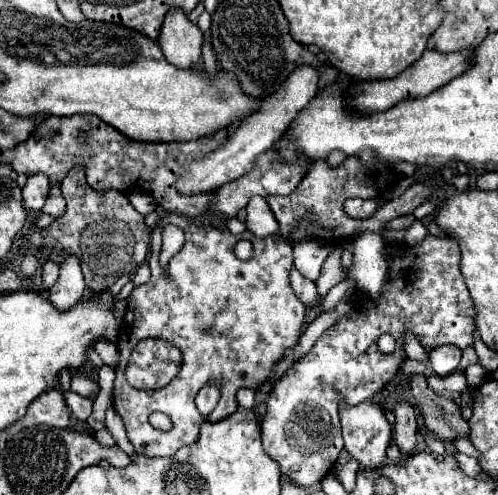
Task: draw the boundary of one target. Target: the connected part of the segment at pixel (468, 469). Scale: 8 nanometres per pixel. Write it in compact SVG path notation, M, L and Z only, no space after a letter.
M456 453L454 457L456 457L458 463L462 465L462 471L464 471L464 473L470 473L470 475L474 477L474 475L478 475L478 473L482 471L482 469L478 467L478 461L476 461L474 457L468 457L468 455L464 455L464 453Z

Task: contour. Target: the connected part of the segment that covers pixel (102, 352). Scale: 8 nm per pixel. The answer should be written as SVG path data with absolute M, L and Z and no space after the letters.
M98 341L98 343L94 345L94 349L96 349L96 353L102 357L102 361L104 361L106 365L116 367L116 363L118 363L118 349L116 349L116 345L114 345L114 343Z

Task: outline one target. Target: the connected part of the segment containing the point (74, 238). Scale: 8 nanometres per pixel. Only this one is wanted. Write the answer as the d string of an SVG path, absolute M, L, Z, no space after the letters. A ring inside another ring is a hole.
M74 167L62 181L62 195L66 199L66 213L42 229L42 255L30 255L22 261L22 275L32 277L44 261L62 261L64 255L80 259L82 273L90 291L100 293L112 287L122 275L132 275L146 261L150 251L150 229L144 217L116 191L96 191L86 183L84 167Z

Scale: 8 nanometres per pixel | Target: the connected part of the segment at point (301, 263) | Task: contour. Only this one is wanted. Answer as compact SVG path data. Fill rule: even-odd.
M304 241L294 245L294 265L310 281L318 281L324 259L328 257L328 247L316 241Z

